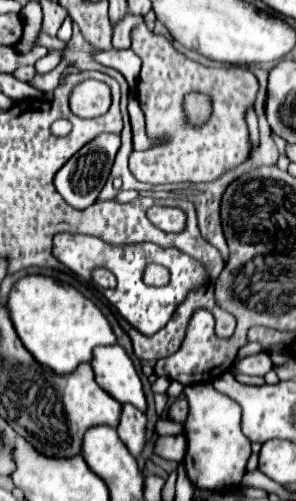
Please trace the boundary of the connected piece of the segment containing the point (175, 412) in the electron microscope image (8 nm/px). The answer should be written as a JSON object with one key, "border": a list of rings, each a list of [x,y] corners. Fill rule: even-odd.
{"border":[[[186,399],[174,401],[172,407],[170,407],[170,419],[184,423],[186,421],[186,415],[188,415],[188,403],[186,403]]]}

